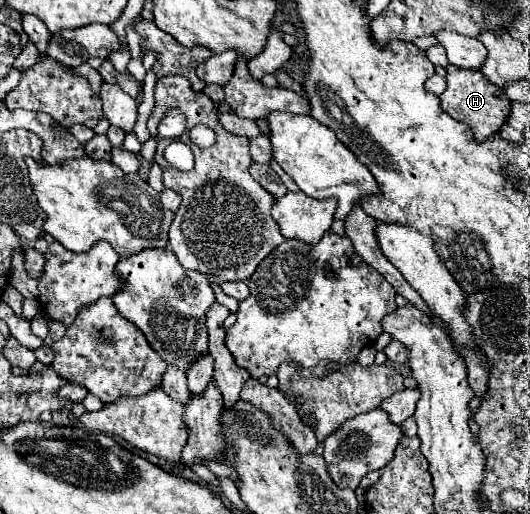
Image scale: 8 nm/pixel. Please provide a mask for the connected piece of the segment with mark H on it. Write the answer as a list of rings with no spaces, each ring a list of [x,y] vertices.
[[[449,64],[445,78],[447,78],[447,90],[439,96],[441,108],[447,114],[451,114],[455,120],[465,122],[473,130],[479,142],[487,140],[493,132],[497,132],[505,124],[511,100],[505,96],[505,92],[499,86],[493,86],[481,74],[481,70],[465,70],[465,68],[457,68]]]

